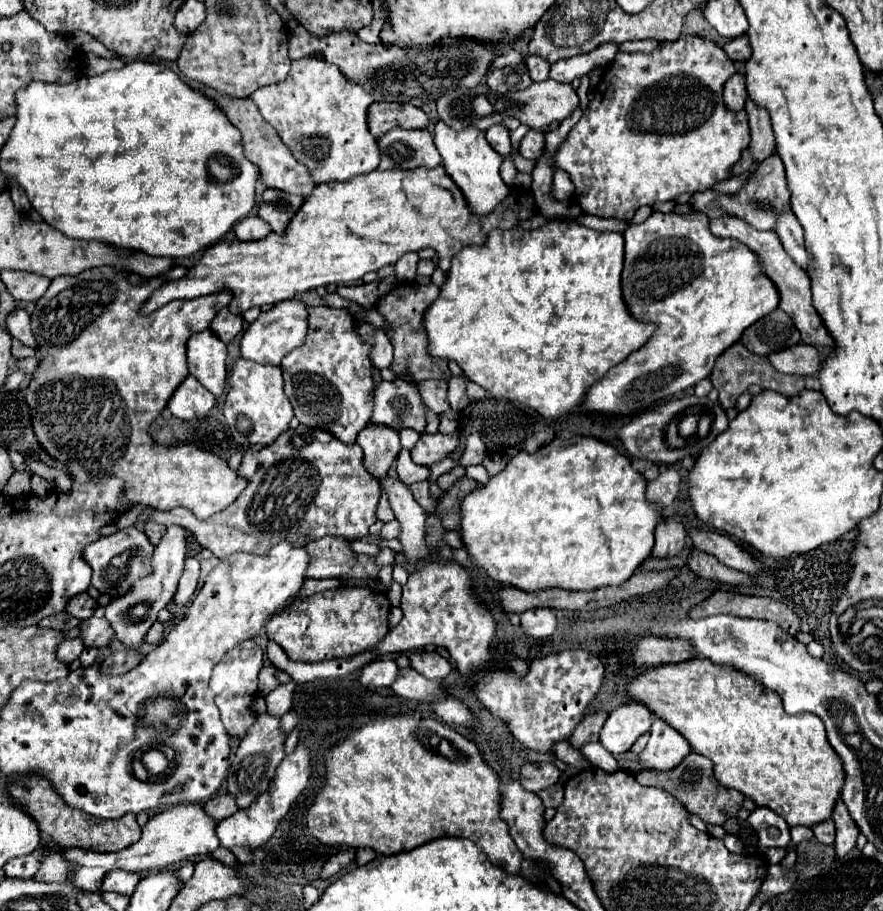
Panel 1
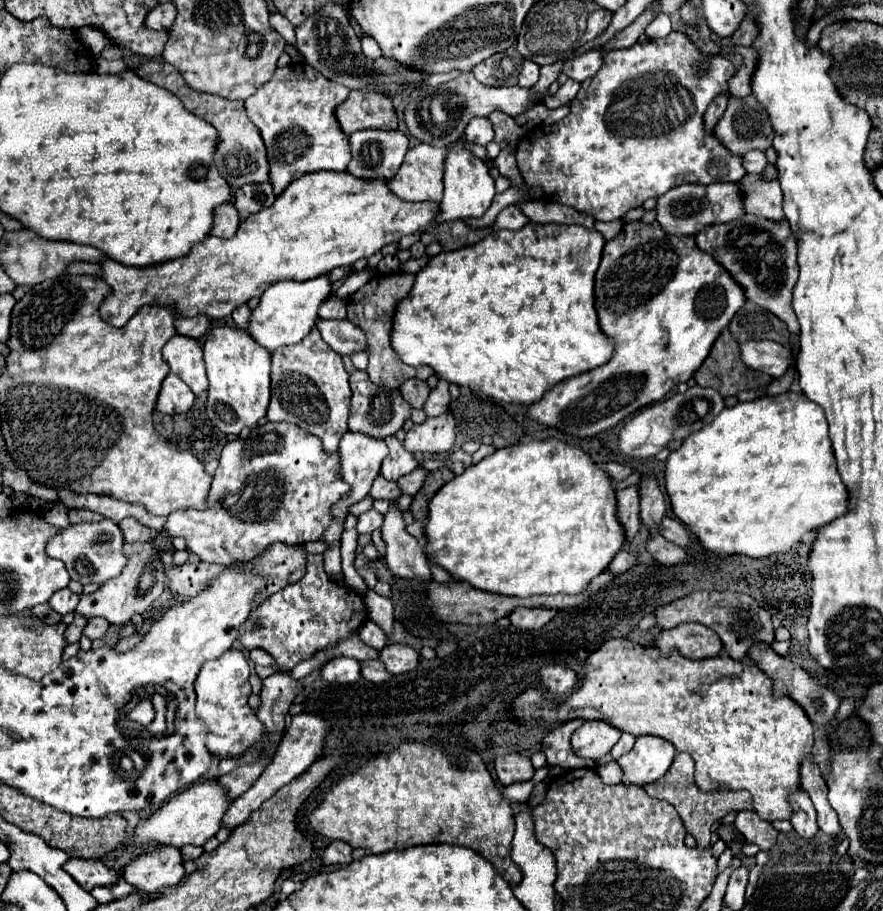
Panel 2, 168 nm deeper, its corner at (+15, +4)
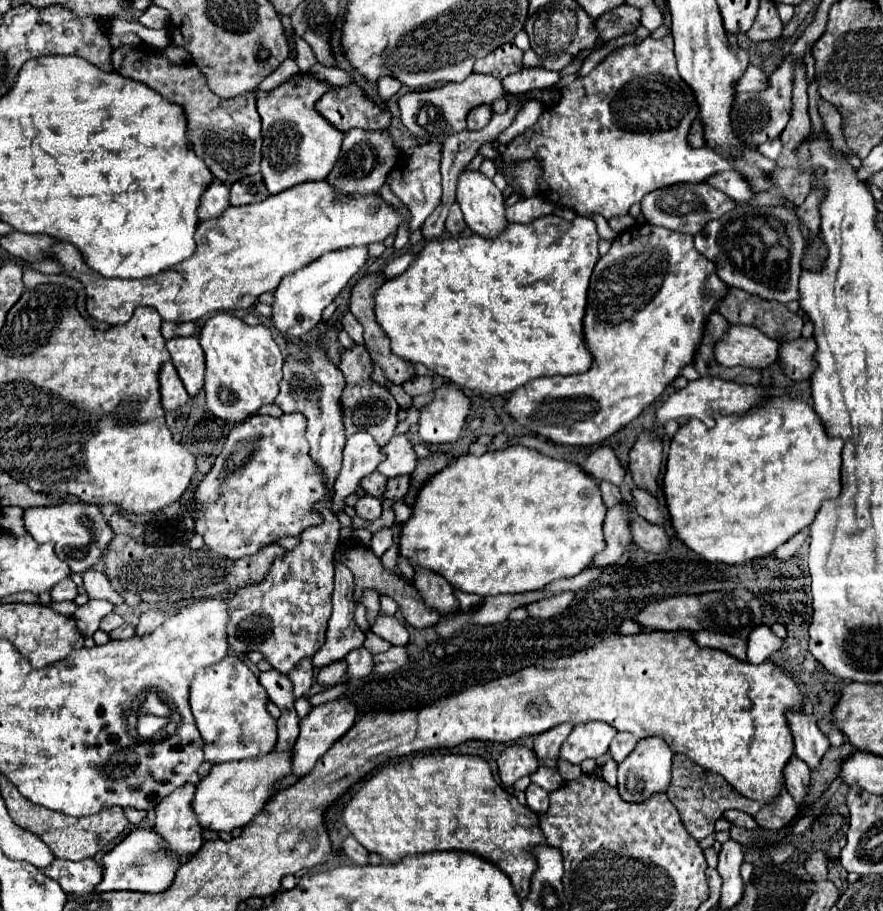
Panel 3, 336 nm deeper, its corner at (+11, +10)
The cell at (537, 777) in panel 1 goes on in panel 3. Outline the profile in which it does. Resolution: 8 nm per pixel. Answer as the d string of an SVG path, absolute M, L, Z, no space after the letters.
M510 744L498 756L498 776L502 786L512 786L518 778L530 776L538 768L538 760L532 750L520 744Z

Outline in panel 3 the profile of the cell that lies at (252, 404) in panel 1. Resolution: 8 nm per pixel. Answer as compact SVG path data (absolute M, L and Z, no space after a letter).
M218 312L214 316L210 316L204 326L200 328L200 346L206 354L206 384L204 384L204 392L206 392L206 402L208 402L208 410L218 416L224 418L228 422L244 422L246 418L250 418L252 414L256 414L264 404L272 404L274 398L278 396L278 382L282 380L282 352L278 348L278 344L272 338L270 328L266 328L264 324L258 326L248 326L246 322L242 322L238 316L226 314L226 312Z

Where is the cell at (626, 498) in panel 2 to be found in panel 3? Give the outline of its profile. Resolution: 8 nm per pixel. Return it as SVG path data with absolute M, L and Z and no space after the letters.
M620 502L606 512L606 518L604 518L606 548L594 556L590 568L604 568L604 566L616 564L624 554L624 550L628 548L628 544L632 542L626 508L628 508L626 502Z

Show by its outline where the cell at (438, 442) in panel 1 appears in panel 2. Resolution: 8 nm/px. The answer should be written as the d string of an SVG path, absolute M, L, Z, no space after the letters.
M446 412L442 416L428 418L424 424L414 424L412 430L406 434L404 448L408 452L450 452L454 444L454 436L456 436L456 424L452 414Z

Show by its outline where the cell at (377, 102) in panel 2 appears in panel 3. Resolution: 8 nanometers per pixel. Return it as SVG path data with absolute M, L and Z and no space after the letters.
M356 84L332 86L316 102L316 112L340 132L348 132L352 128L386 130L390 126L390 112L366 98L362 88Z

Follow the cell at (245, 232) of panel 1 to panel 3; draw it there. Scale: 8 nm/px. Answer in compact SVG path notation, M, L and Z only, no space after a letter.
M212 180L210 186L206 188L206 192L200 198L200 206L198 206L198 218L200 220L210 220L220 216L220 212L224 212L224 208L228 208L228 196L230 190L226 188L224 182L220 180Z

